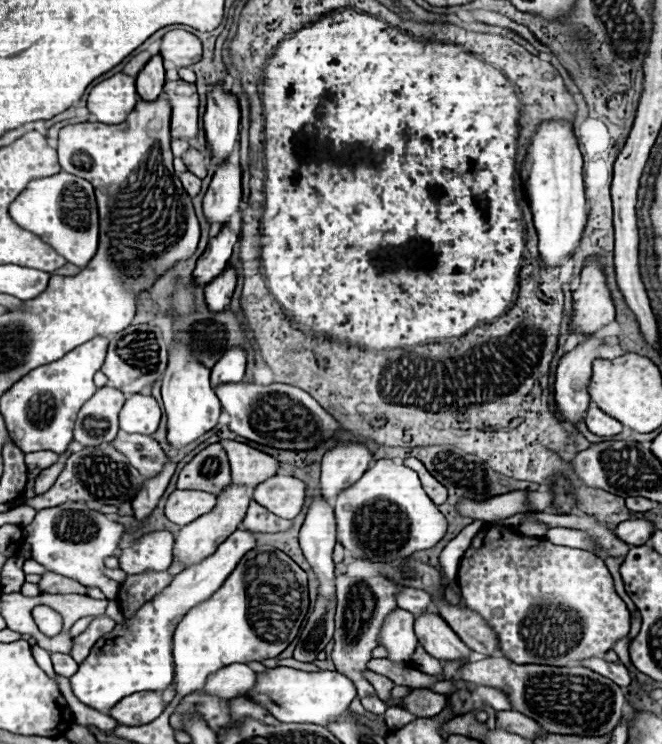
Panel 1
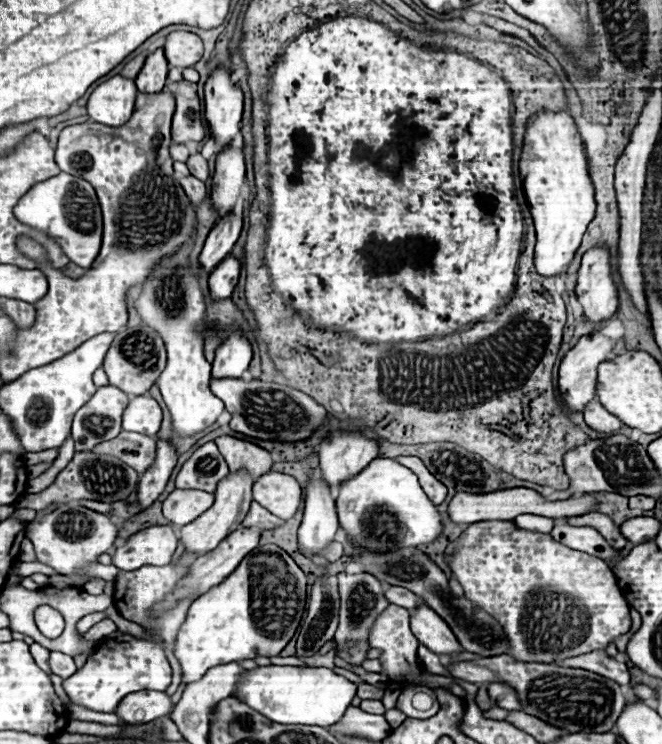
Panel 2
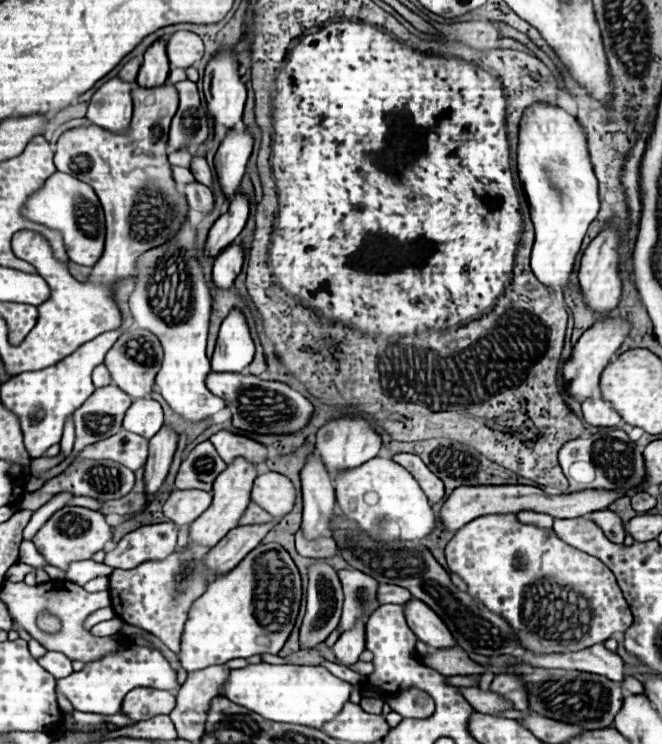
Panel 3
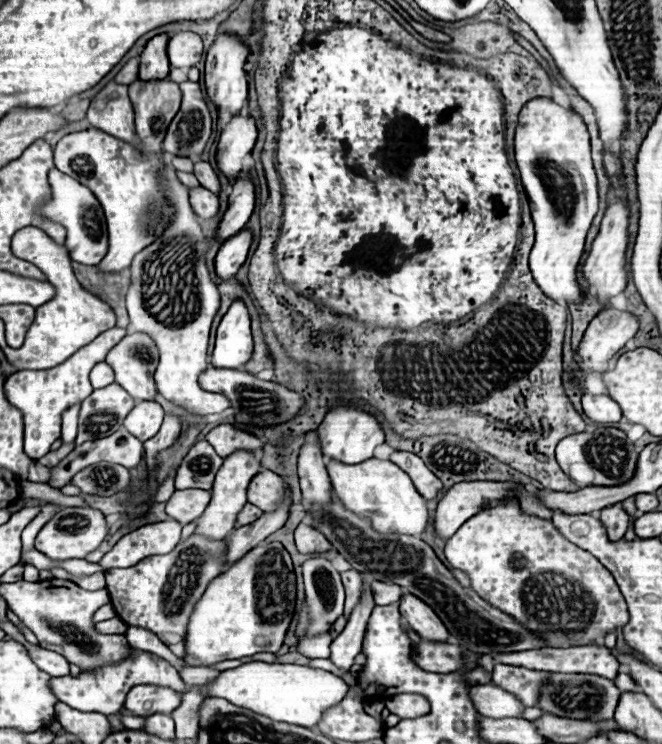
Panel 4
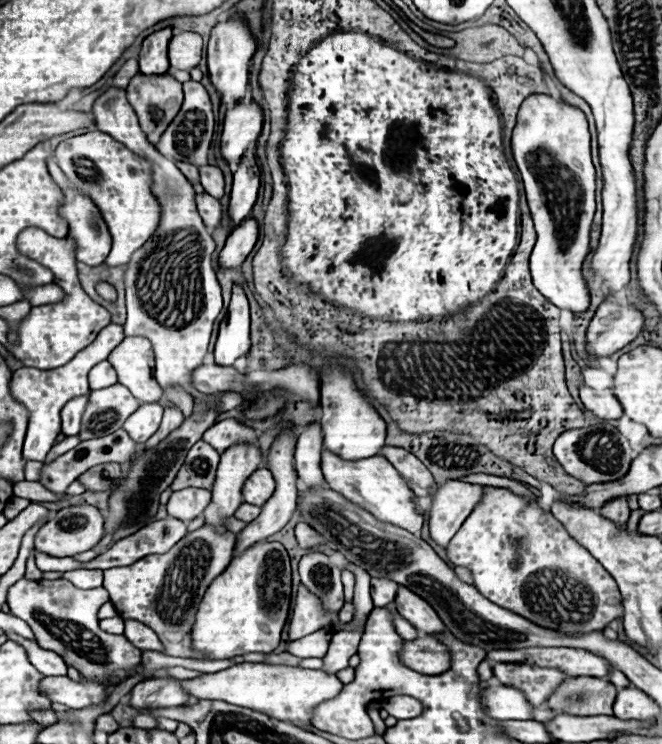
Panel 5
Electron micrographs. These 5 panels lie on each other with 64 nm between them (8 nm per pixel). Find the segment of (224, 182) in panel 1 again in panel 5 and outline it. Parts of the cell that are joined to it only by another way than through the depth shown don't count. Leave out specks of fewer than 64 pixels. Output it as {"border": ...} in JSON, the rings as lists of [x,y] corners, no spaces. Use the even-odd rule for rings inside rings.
{"border":[[[242,100],[226,112],[222,132],[222,156],[232,170],[248,150],[248,144],[258,138],[264,122],[262,106],[254,100]]]}

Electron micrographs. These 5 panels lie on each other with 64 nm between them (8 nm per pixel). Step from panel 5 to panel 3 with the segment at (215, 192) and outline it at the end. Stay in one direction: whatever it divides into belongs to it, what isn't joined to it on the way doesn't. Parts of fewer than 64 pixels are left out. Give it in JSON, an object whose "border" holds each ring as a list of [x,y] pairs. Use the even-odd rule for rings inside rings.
{"border":[[[194,156],[194,158],[192,158],[192,164],[190,164],[190,170],[192,170],[194,178],[196,178],[200,184],[204,184],[204,186],[212,186],[212,184],[214,184],[214,180],[212,180],[212,170],[210,170],[210,166],[208,166],[208,162],[206,162],[204,158]]]}

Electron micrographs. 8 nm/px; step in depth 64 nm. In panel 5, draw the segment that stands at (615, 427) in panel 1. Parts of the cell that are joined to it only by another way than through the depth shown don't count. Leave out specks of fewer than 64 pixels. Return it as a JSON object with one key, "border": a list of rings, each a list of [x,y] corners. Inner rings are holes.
{"border":[[[580,384],[580,400],[586,406],[586,410],[590,410],[594,416],[604,418],[604,420],[616,420],[622,416],[622,406],[618,402],[618,398],[614,394],[604,394],[598,396],[594,394],[592,388],[588,388],[586,384]]]}

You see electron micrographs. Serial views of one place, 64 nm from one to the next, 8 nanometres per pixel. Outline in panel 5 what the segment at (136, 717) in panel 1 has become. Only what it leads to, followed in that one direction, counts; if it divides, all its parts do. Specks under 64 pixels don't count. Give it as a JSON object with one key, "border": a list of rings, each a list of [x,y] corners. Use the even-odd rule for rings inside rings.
{"border":[[[148,678],[132,688],[128,694],[128,702],[132,708],[168,708],[168,706],[184,706],[190,694],[176,682],[168,678]]]}

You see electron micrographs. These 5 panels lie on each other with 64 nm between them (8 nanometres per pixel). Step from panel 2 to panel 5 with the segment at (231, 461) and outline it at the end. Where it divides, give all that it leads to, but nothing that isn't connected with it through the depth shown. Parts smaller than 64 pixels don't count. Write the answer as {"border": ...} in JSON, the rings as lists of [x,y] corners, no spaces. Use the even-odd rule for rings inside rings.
{"border":[[[228,418],[228,420],[216,422],[212,428],[208,428],[208,432],[204,432],[202,440],[208,442],[210,446],[214,446],[218,452],[224,452],[226,448],[230,448],[230,444],[236,444],[236,442],[256,442],[256,434],[250,426],[242,424],[240,420]]]}

